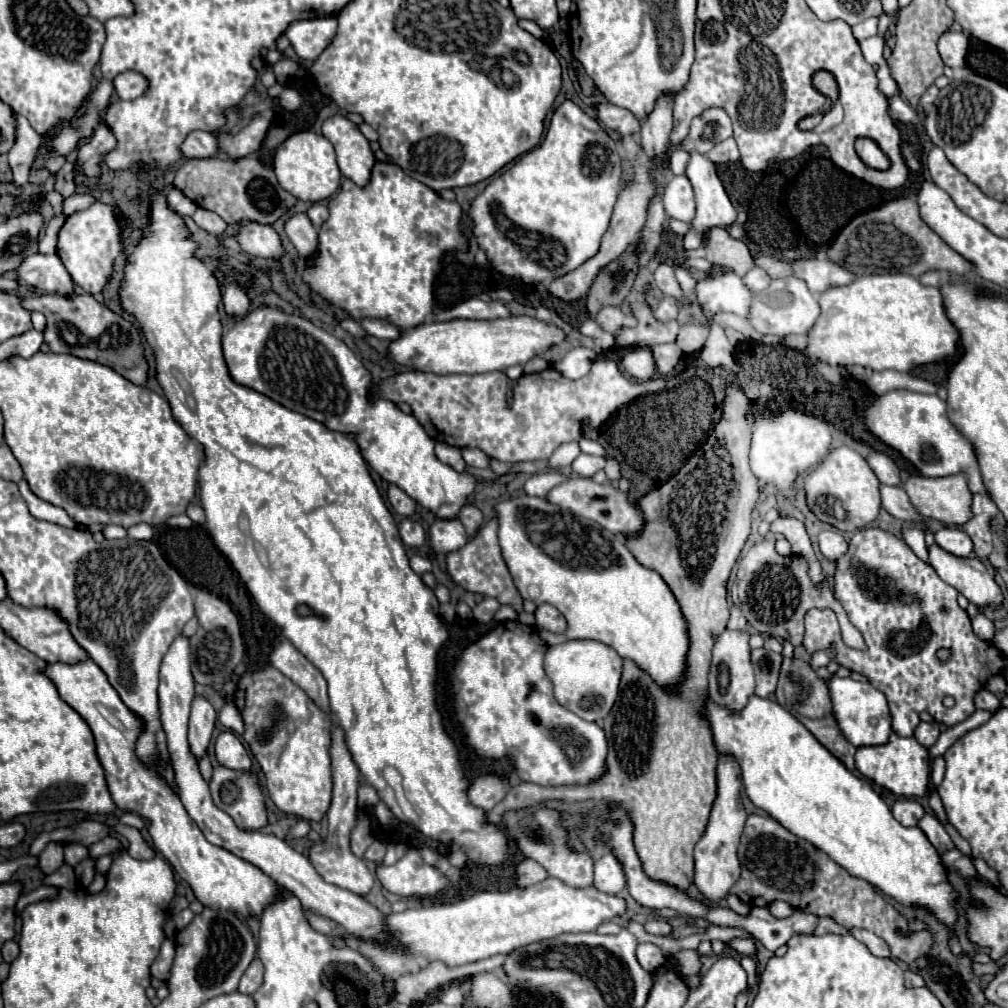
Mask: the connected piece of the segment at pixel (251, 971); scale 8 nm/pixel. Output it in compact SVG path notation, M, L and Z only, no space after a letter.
M255 959L249 965L249 969L243 973L241 983L239 983L239 991L245 995L253 995L261 985L263 985L263 963L261 963L261 959Z

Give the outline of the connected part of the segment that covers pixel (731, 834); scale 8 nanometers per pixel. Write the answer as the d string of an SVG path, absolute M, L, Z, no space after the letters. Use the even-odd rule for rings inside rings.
M731 755L717 757L717 797L709 815L707 829L699 843L695 845L695 885L697 889L711 899L711 903L719 903L727 897L733 883L739 879L739 859L737 859L737 845L743 833L743 825L747 813L741 803L741 767Z

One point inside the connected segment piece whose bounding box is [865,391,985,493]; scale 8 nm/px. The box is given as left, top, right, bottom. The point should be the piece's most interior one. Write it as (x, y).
(916, 424)

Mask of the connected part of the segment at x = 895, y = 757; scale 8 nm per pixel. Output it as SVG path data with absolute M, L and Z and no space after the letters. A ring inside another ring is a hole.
M891 733L885 745L859 747L855 753L855 767L863 777L871 779L879 787L889 789L895 795L921 797L927 793L929 775L931 775L931 759L927 749L915 737L899 737Z

